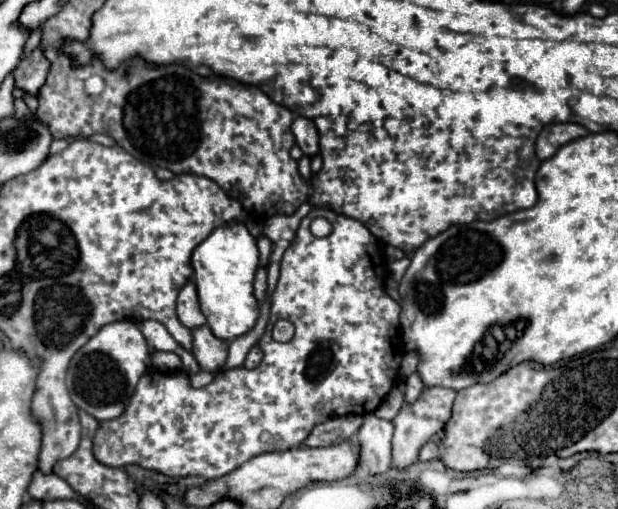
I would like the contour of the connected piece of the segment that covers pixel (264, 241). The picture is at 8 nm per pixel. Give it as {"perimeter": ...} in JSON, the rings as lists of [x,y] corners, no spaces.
{"perimeter":[[[260,237],[258,239],[258,249],[260,249],[260,267],[264,269],[266,265],[268,265],[268,257],[270,257],[270,253],[272,253],[272,243],[270,243],[270,239],[268,237]]]}

